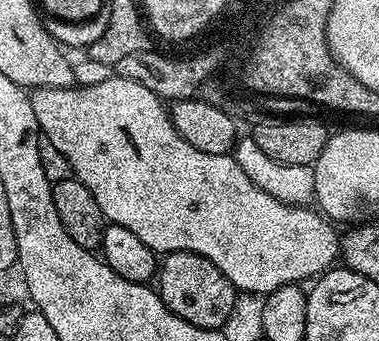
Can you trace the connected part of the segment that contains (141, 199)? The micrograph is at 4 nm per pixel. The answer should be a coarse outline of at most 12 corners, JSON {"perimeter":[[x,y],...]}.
{"perimeter":[[111,74],[29,93],[109,223],[242,294],[321,276],[339,233],[184,142]]}

